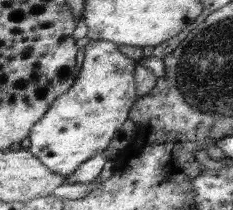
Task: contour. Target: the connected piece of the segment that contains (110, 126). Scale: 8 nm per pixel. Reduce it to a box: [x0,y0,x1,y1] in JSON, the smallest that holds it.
[29,40,137,174]

